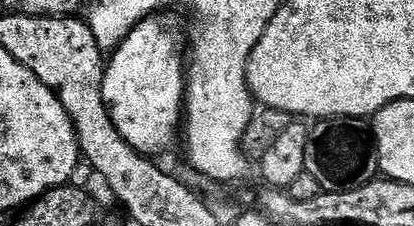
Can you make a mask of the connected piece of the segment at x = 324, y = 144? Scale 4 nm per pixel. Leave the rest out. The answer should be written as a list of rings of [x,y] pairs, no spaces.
[[[356,116],[322,118],[311,123],[308,147],[304,149],[304,166],[305,171],[320,182],[324,192],[360,190],[360,186],[379,179],[378,147],[371,125]]]

